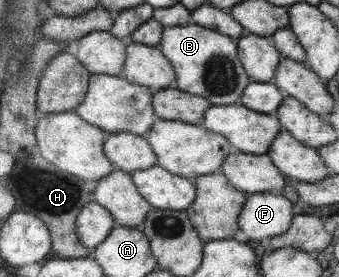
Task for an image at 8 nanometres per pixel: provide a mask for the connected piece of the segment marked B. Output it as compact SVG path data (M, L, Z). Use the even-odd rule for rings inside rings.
M194 23L164 27L158 48L174 70L173 87L184 93L206 98L211 105L220 106L238 102L244 87L250 81L238 59L236 40L214 30L208 30Z

